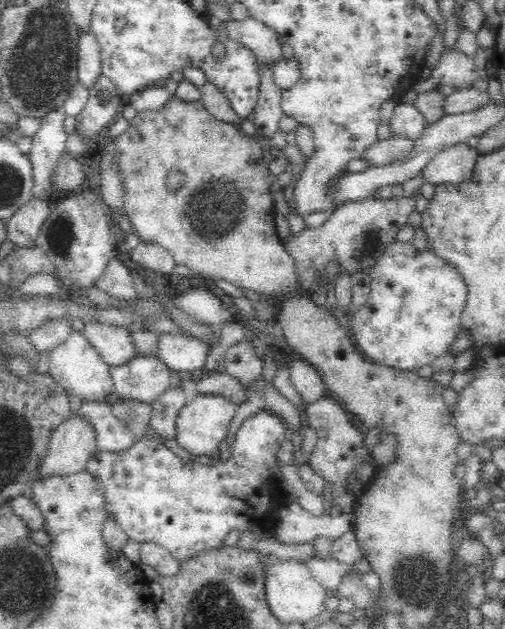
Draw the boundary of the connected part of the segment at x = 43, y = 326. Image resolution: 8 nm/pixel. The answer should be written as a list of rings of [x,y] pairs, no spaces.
[[[46,316],[38,322],[38,325],[31,325],[21,334],[30,340],[37,354],[49,354],[66,337],[66,332],[70,328],[68,321],[56,320],[52,316]]]

